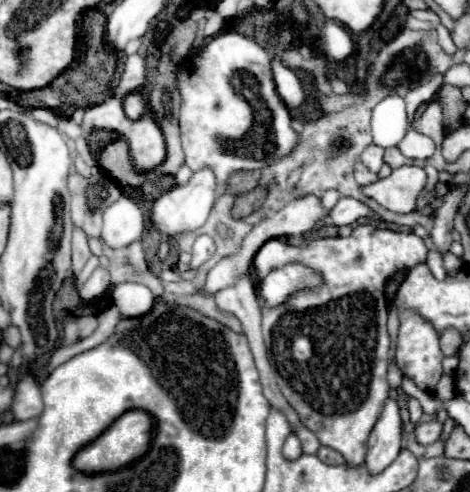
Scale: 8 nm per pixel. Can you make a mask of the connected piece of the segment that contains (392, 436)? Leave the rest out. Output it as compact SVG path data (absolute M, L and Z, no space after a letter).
M387 399L383 413L367 441L365 467L369 473L381 473L401 451L401 415L395 399Z

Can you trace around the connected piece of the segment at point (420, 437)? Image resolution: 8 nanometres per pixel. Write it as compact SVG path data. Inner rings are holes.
M437 419L431 421L431 423L421 423L421 425L415 427L415 439L417 439L417 443L421 443L421 445L429 445L429 443L433 443L435 439L439 439L441 431L443 431L443 427L441 427L441 423L439 423Z

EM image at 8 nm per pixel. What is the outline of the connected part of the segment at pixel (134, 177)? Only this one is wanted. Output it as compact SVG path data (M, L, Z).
M117 139L107 145L99 157L99 165L109 171L123 187L139 187L139 171L133 165L127 141Z

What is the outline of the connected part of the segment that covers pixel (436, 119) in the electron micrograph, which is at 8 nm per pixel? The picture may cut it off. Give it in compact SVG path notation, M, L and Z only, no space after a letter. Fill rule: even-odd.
M431 101L429 107L425 109L425 113L413 123L413 127L419 133L429 135L435 141L435 145L437 145L437 129L443 129L443 115L441 115L439 101Z

